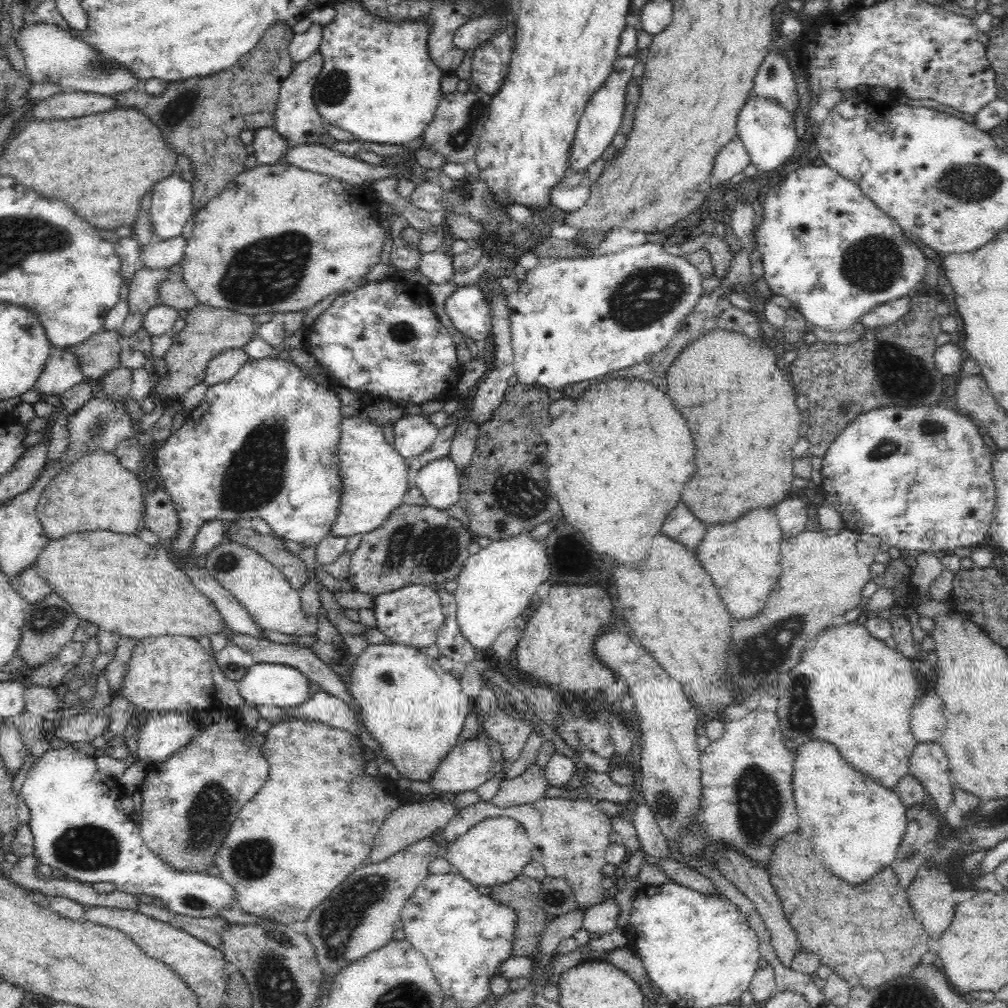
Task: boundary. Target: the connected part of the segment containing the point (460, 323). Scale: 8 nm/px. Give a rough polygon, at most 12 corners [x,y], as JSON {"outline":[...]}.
{"outline":[[479,285],[456,289],[445,311],[456,330],[482,346],[493,325]]}

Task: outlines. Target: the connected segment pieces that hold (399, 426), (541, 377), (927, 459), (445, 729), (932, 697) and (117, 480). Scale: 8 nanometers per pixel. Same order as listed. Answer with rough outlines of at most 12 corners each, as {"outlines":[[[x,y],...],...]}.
{"outlines":[[[423,413],[404,414],[392,445],[406,459],[426,452],[439,431]],[[660,244],[548,257],[507,295],[518,383],[655,359],[704,294]],[[859,414],[821,457],[843,528],[900,551],[989,536],[966,414]],[[367,644],[347,683],[396,770],[425,782],[471,698],[424,650]],[[936,694],[918,700],[911,731],[918,743],[944,734],[944,701]],[[94,451],[41,494],[49,540],[143,526],[142,484]]]}

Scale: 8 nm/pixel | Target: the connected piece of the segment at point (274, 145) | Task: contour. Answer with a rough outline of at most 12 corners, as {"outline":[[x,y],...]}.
{"outline":[[271,127],[254,128],[258,165],[280,163],[286,142]]}

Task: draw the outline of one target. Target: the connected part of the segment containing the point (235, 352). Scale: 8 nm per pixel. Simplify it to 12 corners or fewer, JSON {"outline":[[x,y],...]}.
{"outline":[[243,348],[209,360],[202,382],[209,387],[232,378],[249,359]]}

